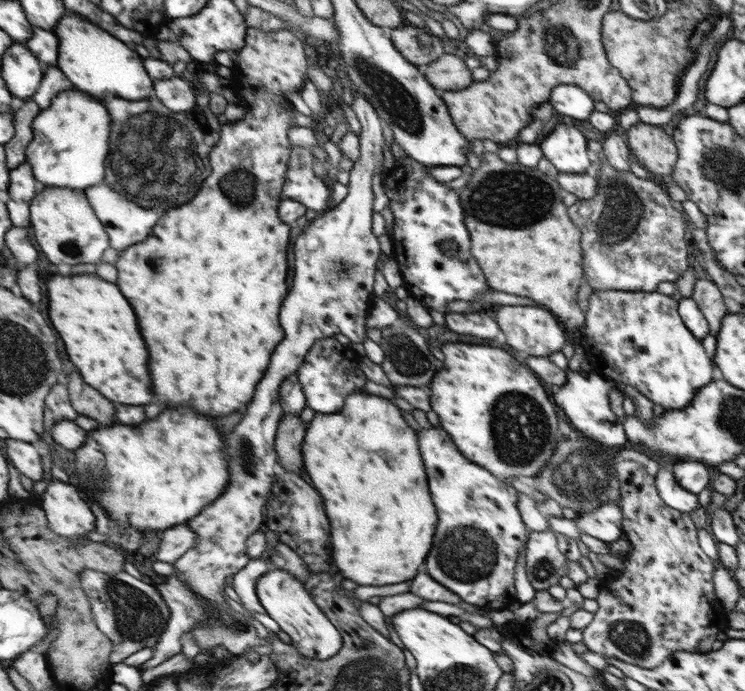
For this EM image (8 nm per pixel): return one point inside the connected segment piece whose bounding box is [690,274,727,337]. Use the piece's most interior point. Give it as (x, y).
(710, 301)

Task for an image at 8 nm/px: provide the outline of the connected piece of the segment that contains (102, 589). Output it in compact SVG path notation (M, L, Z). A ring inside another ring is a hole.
M85 569L81 584L90 598L98 627L112 640L110 657L113 664L125 662L143 648L155 648L172 615L156 584L148 579L139 580L125 571L104 573L95 569Z

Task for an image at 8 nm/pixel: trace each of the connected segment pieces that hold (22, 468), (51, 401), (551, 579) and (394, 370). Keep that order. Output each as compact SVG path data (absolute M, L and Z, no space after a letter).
M8 438L5 442L6 457L19 472L33 482L45 479L45 470L41 462L43 453L39 445L14 438Z
M59 382L46 398L46 428L52 430L59 421L74 421L79 412L72 405L70 392L65 384Z
M530 532L525 548L525 574L533 590L559 584L567 572L567 560L557 550L553 532Z
M398 324L383 327L380 332L378 345L382 348L384 354L380 367L389 379L390 384L427 388L433 372L437 370L435 368L437 360L429 354L429 344L425 344L426 340L423 340L419 333L414 332L414 329Z

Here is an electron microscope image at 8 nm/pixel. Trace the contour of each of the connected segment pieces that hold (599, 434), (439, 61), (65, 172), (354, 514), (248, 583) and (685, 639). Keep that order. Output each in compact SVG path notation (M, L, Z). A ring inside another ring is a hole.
M566 368L565 382L558 387L554 387L552 397L559 404L561 412L565 414L565 418L569 421L569 425L573 428L573 436L577 436L577 432L581 432L583 436L599 442L607 449L619 447L619 444L625 442L623 430L621 430L620 420L613 416L613 412L607 406L607 392L614 386L613 382L603 380L603 377L597 376L597 386L593 386L589 382L589 378L583 378L581 374ZM615 420L615 424L613 424Z
M443 54L426 65L417 68L426 76L429 86L437 90L461 90L473 82L471 72L463 59L451 54Z
M75 88L59 93L53 99L53 104L49 108L42 109L39 116L35 118L32 128L35 132L33 141L27 147L27 160L35 172L35 178L39 180L41 187L73 188L73 190L85 190L89 186L95 186L103 182L105 178L105 166L107 166L107 156L109 156L109 138L111 138L111 128L113 119L111 112L107 110L106 102L95 100L89 94Z
M351 394L347 398L347 406L339 410L337 414L315 414L313 420L307 426L307 442L303 442L303 466L307 466L307 474L311 476L311 484L319 494L323 494L323 502L327 502L327 514L331 514L331 558L335 558L335 568L343 574L343 578L361 584L361 586L383 586L383 584L397 584L403 580L411 580L417 574L417 568L423 564L429 546L431 536L435 530L435 510L429 500L427 482L423 474L423 464L417 452L417 442L413 430L405 424L405 420L399 414L399 408L387 398L372 394Z
M269 557L262 559L250 559L249 564L239 569L237 573L232 574L230 587L233 588L237 597L247 611L263 614L263 608L260 608L253 592L256 580L265 572L274 568Z
M620 448L611 461L610 457L613 456L609 455L613 454L614 451L612 453L607 450L606 454L603 453L603 458L614 471L609 488L615 488L617 498L605 498L600 504L611 501L620 508L623 515L622 534L631 543L631 550L627 556L621 558L624 569L613 570L617 576L609 576L600 582L603 594L596 598L599 608L592 614L591 622L583 628L580 646L595 654L615 658L644 669L661 665L677 650L706 653L711 650L715 634L727 628L725 611L713 596L712 560L699 550L695 540L695 526L691 524L687 513L674 510L662 502L655 486L660 466L647 458L647 455L633 452L630 448Z

